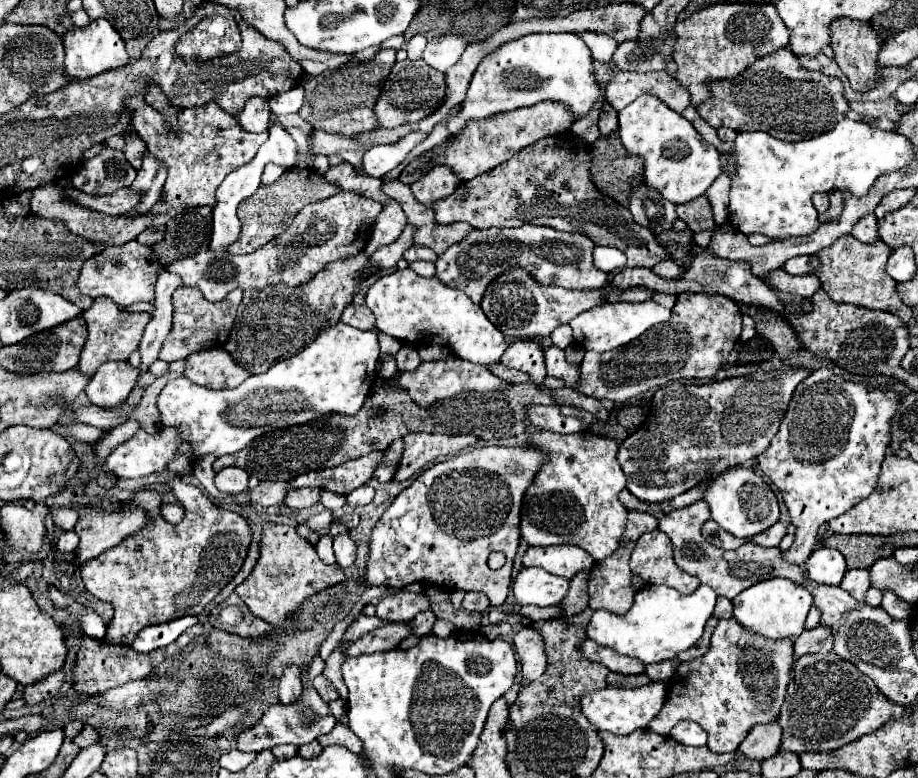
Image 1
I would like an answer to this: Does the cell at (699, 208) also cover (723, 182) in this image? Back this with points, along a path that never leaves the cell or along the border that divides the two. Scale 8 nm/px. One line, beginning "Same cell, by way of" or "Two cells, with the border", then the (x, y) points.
Two cells, with the border (704, 195), (705, 198), (707, 198), (707, 200), (709, 201), (709, 204), (711, 205), (716, 225)

